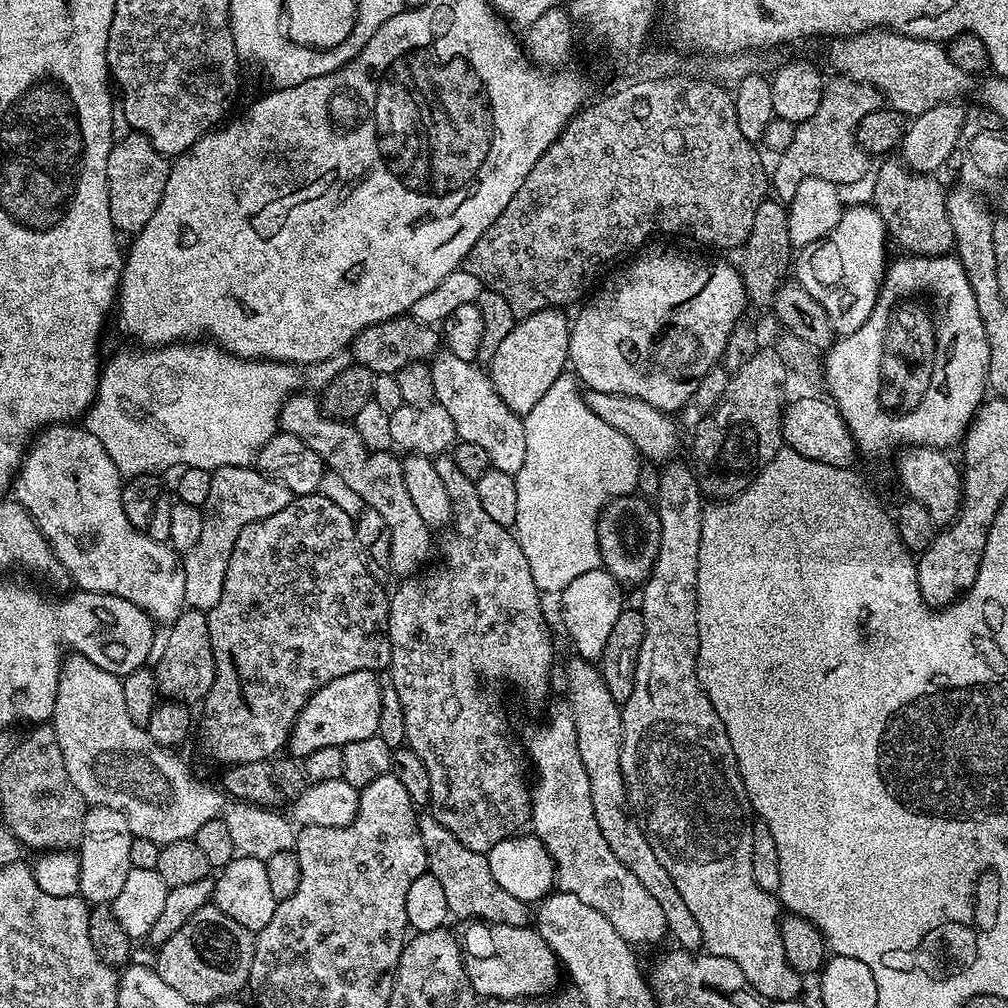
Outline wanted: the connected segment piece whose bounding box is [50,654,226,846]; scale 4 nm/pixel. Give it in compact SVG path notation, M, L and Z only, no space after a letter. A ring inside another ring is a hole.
M72 654L69 657L69 660L61 666L60 677L55 681L58 686L57 701L52 704L53 714L50 717L50 723L52 729L58 734L58 746L62 746L62 758L66 762L66 774L70 774L70 782L74 782L74 786L78 786L78 790L84 795L84 799L89 805L118 810L118 814L122 814L126 818L133 837L137 841L149 840L150 843L156 844L155 846L163 846L170 842L193 839L196 831L205 822L215 820L223 813L226 807L225 793L220 790L215 792L210 785L202 784L200 781L195 780L192 777L191 770L176 757L177 753L175 751L158 746L158 742L154 742L154 738L150 738L147 727L136 724L134 718L130 718L130 714L126 714L126 698L122 698L124 681L121 677L94 666L94 662L90 662L85 656Z

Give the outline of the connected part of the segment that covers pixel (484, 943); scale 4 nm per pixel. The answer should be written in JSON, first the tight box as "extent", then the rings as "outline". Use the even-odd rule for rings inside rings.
{"extent":[462,922,562,1000],"outline":[[[472,922],[467,926],[469,928],[465,930],[464,936],[462,932],[462,951],[466,974],[470,978],[477,997],[489,1000],[527,1000],[536,998],[547,993],[551,989],[548,987],[555,982],[556,975],[562,972],[556,953],[540,937],[535,927],[525,926],[519,928],[518,926],[489,924],[487,922]]]}

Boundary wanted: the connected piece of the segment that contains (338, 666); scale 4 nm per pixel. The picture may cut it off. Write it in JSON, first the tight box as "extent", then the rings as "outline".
{"extent":[200,494,392,766],"outline":[[[313,494],[311,496],[298,496],[291,500],[286,506],[282,506],[282,510],[278,510],[278,514],[270,514],[270,518],[262,518],[258,522],[254,522],[250,526],[246,526],[242,530],[242,534],[238,534],[238,542],[234,542],[234,550],[230,554],[230,562],[226,566],[226,582],[222,582],[222,598],[218,598],[218,606],[214,606],[207,612],[208,629],[210,630],[210,646],[214,654],[214,666],[216,673],[214,674],[214,686],[210,686],[207,696],[202,701],[202,709],[204,708],[204,725],[201,726],[200,732],[204,735],[204,744],[208,747],[208,752],[223,766],[231,766],[233,764],[249,764],[250,762],[258,762],[259,760],[270,760],[277,755],[279,748],[283,749],[288,743],[288,737],[292,735],[292,726],[296,723],[296,715],[302,710],[302,706],[307,702],[309,696],[313,692],[318,691],[322,686],[326,686],[326,682],[330,682],[334,678],[338,678],[342,674],[354,674],[354,670],[384,670],[391,665],[392,651],[390,650],[390,638],[388,637],[388,601],[389,593],[383,592],[381,581],[375,580],[372,572],[368,569],[365,553],[362,551],[361,541],[358,539],[358,524],[353,516],[346,514],[346,510],[342,510],[342,506],[338,506],[334,502],[330,502],[330,498],[326,498],[323,494]]]}

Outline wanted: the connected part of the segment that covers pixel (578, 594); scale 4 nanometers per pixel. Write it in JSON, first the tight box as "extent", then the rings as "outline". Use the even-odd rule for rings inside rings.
{"extent":[560,567,624,662],"outline":[[[599,567],[586,571],[579,578],[574,578],[560,593],[562,622],[567,634],[574,640],[577,655],[581,659],[596,662],[604,653],[611,627],[624,609],[620,591],[622,590],[619,581]]]}

